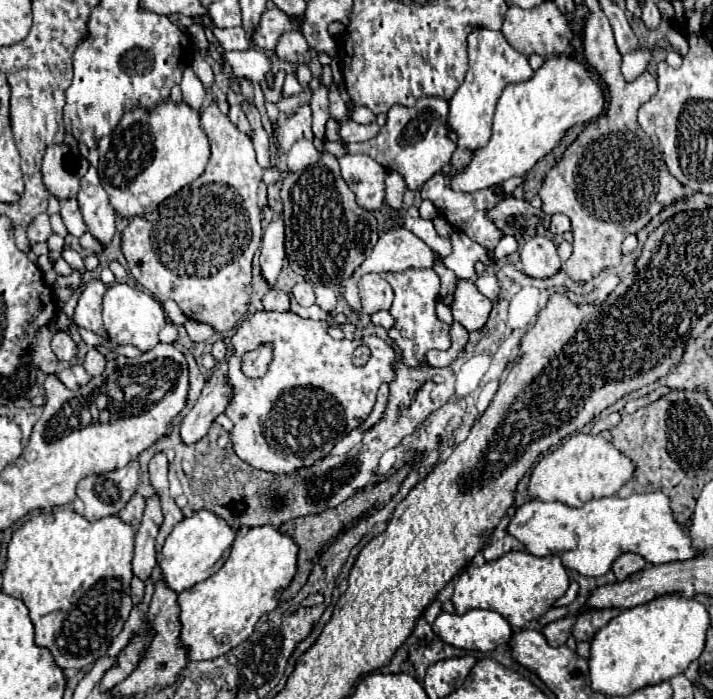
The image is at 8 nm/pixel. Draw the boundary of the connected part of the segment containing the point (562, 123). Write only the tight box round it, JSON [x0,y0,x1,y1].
[448,56,602,192]

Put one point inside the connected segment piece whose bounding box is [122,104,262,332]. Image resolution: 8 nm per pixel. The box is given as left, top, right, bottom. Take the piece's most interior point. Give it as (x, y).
(196, 249)

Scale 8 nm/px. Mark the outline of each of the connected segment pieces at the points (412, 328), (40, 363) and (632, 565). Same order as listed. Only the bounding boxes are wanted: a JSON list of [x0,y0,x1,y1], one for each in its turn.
[[386,270,450,366],[30,322,58,374],[612,552,646,582]]

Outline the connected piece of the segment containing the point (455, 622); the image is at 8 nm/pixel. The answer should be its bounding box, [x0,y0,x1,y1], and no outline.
[432,610,514,652]

